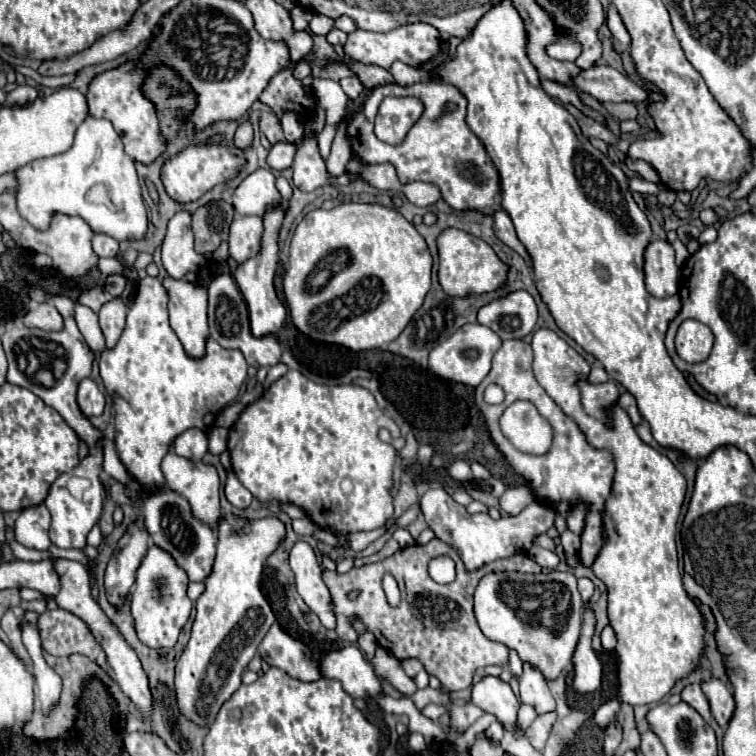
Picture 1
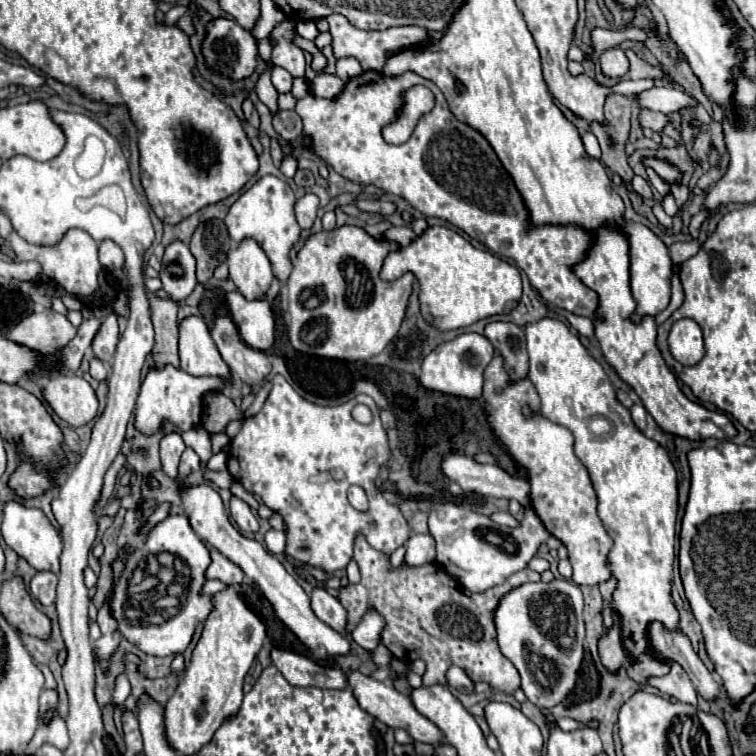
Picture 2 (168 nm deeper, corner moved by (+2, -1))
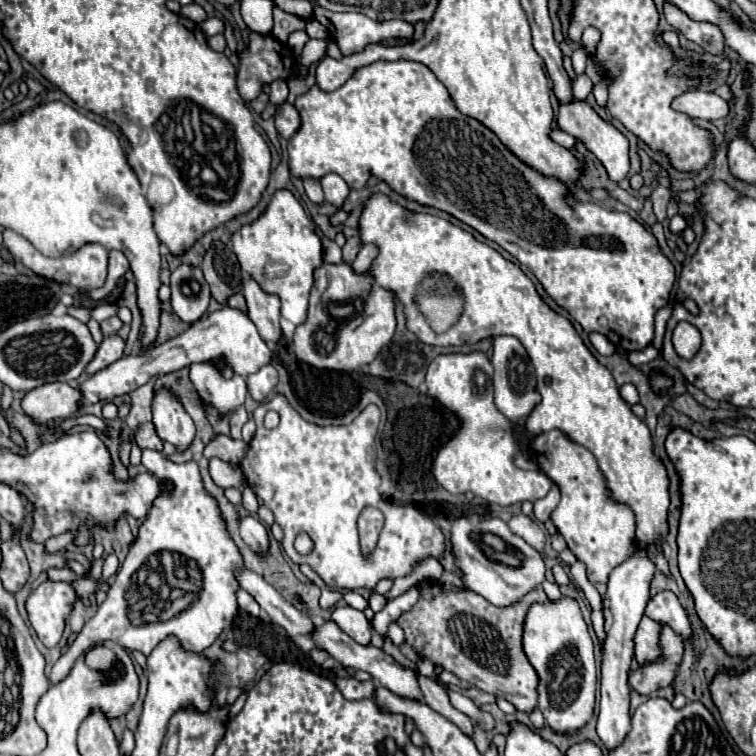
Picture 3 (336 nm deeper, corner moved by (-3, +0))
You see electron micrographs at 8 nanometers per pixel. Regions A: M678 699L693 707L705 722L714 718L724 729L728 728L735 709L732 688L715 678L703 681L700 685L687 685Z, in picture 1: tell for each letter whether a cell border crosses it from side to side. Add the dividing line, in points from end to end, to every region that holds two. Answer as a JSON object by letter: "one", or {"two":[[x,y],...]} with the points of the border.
{"A":{"two":[[700,685],[708,702],[712,717]]}}

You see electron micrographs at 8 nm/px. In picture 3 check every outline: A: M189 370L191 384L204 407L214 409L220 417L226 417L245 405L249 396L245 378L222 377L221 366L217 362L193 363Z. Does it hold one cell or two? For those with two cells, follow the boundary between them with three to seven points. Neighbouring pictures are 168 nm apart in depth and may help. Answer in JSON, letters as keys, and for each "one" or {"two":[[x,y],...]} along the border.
{"A":"one"}

